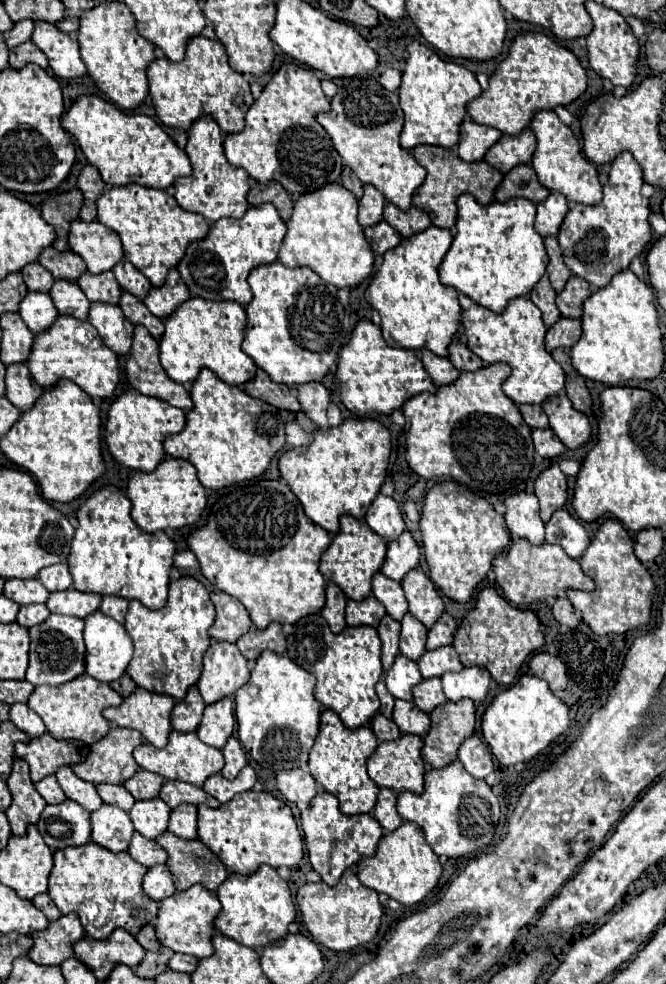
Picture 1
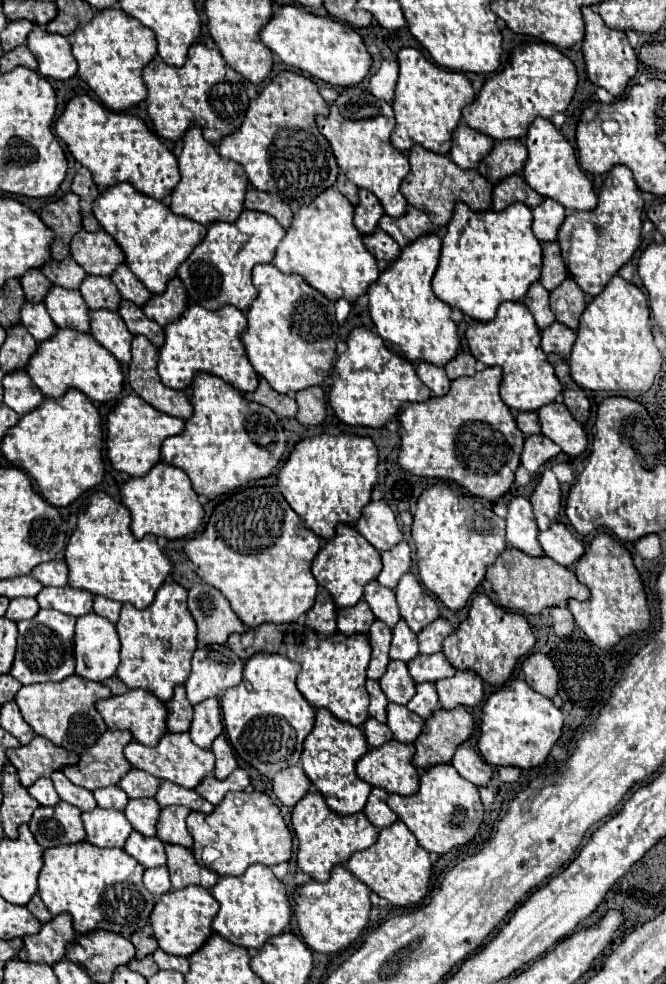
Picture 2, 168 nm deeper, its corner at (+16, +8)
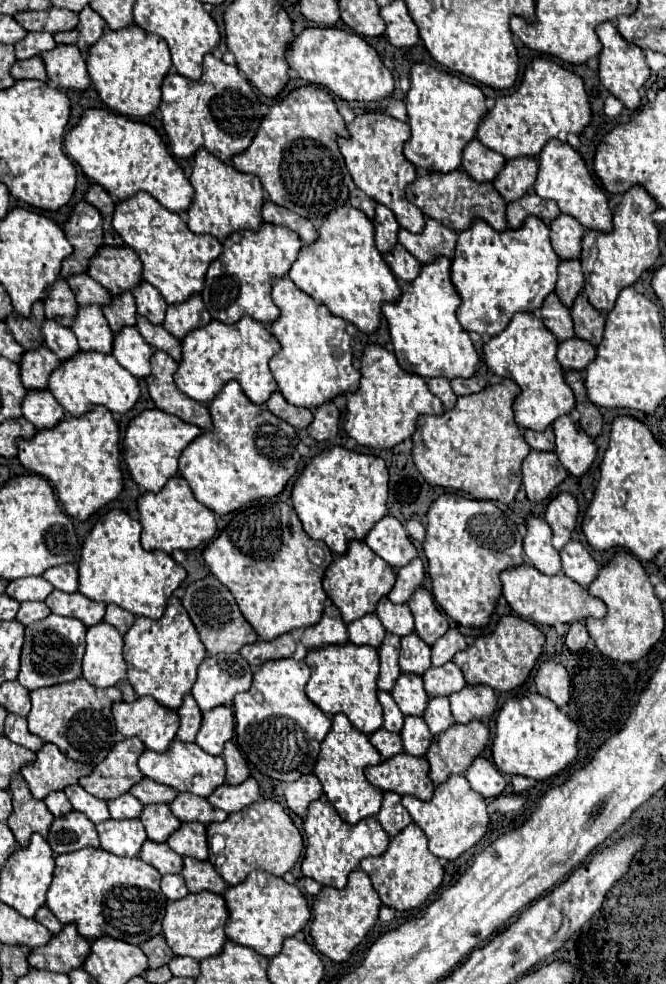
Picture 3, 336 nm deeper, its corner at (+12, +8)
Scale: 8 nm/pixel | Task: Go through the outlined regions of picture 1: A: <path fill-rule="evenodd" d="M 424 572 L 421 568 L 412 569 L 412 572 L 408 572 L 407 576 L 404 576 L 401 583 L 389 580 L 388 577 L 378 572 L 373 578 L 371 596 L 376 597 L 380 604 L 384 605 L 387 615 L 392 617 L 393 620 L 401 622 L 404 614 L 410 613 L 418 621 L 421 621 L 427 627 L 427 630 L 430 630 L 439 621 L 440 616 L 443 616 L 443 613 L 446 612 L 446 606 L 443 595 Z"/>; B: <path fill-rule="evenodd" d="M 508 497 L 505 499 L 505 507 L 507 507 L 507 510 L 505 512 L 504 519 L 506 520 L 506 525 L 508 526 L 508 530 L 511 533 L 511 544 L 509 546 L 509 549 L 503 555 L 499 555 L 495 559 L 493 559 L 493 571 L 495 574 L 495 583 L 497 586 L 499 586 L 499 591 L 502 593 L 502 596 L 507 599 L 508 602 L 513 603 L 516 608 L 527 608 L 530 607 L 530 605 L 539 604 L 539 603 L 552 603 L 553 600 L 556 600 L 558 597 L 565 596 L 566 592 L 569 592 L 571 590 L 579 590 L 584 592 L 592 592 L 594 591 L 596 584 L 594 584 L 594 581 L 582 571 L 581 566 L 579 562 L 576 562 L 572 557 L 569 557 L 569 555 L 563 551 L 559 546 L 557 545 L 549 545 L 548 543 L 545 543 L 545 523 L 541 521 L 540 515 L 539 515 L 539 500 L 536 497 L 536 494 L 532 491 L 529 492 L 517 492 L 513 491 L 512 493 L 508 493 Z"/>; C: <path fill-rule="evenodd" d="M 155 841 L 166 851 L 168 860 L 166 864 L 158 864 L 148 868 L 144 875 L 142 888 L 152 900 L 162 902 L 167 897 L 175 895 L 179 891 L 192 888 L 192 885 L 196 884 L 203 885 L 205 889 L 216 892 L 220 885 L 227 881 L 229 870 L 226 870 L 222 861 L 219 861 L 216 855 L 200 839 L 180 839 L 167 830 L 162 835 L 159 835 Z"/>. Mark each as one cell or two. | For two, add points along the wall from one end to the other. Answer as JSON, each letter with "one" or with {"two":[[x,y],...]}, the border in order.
{"A":{"two":[[401,583],[405,598],[409,612]]},"B":{"two":[[512,539],[526,539],[535,545],[544,543]]},"C":{"two":[[164,864],[171,872],[173,884],[177,891]]}}

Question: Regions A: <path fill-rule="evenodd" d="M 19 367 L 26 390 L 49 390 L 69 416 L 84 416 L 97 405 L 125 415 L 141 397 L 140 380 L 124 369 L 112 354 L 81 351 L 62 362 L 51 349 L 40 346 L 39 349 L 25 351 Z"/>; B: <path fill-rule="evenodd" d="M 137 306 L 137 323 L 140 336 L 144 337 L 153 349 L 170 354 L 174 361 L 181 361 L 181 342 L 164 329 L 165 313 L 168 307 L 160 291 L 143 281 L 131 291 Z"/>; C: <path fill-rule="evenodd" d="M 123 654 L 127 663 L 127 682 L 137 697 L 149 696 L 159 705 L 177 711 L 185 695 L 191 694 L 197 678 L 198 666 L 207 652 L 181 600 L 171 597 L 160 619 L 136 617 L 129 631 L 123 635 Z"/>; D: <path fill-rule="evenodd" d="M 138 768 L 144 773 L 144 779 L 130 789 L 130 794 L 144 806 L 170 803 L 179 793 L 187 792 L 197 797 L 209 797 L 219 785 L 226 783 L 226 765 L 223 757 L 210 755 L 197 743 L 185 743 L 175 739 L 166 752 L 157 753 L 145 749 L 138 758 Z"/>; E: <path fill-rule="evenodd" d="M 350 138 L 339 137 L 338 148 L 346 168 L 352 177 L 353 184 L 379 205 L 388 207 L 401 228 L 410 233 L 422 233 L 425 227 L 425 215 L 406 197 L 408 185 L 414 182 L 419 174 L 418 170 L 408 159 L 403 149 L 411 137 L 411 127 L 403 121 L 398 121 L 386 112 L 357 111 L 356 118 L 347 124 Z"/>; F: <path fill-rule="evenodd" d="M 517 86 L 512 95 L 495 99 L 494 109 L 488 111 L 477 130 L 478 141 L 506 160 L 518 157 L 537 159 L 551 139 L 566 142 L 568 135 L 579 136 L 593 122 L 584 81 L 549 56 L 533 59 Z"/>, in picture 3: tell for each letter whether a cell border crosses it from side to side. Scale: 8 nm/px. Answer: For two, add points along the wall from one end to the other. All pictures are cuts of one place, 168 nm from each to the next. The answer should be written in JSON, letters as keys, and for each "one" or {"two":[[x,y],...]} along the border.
{"A":{"two":[[63,362],[48,378],[48,389]]},"B":{"two":[[138,316],[145,316],[152,323],[162,326]]},"C":"one","D":{"two":[[144,776],[167,784],[178,791]]},"E":"one","F":"one"}

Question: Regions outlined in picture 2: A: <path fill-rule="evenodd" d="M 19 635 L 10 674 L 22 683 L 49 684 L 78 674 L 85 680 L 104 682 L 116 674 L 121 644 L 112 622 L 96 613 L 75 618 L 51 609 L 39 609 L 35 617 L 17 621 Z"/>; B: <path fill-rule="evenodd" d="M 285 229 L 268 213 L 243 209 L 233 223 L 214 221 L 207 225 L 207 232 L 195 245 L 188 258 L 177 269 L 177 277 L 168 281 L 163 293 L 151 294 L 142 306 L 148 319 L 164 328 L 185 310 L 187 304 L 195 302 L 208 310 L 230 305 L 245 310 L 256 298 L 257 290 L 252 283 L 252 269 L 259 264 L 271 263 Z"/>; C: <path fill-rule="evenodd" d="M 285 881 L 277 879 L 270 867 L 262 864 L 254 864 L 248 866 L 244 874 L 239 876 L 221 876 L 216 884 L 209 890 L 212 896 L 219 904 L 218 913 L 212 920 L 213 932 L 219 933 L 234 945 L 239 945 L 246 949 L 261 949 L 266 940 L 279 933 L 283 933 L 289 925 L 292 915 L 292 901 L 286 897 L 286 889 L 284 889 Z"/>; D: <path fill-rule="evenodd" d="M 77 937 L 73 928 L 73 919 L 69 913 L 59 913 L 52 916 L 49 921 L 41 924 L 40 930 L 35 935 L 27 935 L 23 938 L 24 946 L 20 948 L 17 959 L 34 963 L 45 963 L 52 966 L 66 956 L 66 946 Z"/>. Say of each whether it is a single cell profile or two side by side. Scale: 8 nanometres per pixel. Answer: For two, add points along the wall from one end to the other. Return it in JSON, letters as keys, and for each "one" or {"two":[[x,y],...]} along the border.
{"A":{"two":[[76,618],[73,635],[75,673]]},"B":{"two":[[177,276],[185,288],[186,297],[190,302]]},"C":"one","D":"one"}

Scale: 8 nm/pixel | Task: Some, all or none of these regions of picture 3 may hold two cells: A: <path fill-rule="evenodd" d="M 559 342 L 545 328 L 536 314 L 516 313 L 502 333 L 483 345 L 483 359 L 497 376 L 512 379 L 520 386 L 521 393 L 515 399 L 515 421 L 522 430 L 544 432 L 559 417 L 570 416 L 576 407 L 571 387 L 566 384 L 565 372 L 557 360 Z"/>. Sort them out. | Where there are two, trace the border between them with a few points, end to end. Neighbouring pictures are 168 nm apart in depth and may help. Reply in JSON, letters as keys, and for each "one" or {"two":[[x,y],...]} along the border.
{"A":"one"}

